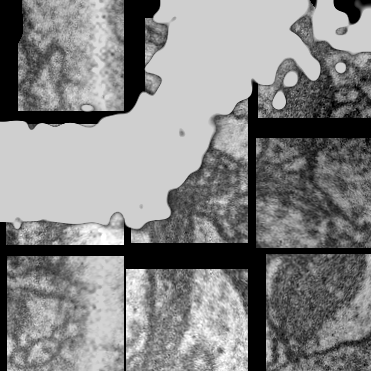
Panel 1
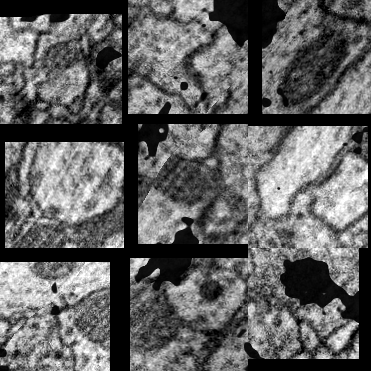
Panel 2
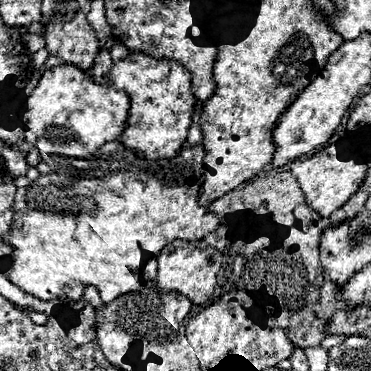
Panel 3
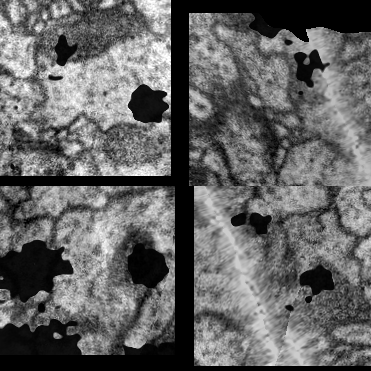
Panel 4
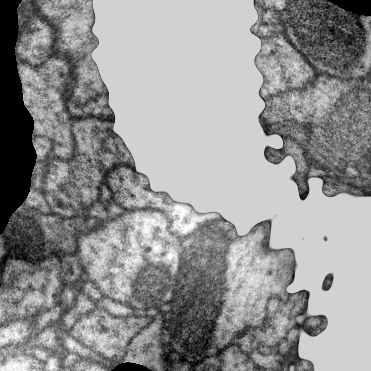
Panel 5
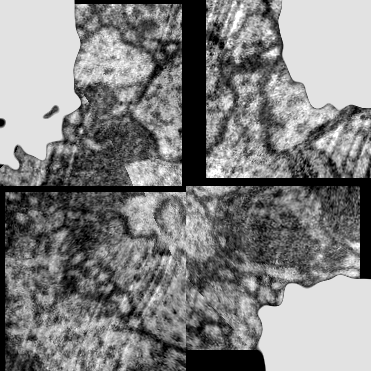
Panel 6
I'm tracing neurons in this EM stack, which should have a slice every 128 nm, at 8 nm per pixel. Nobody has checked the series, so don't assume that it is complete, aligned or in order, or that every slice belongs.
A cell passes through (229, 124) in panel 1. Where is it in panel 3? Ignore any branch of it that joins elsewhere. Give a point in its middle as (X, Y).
(307, 126)

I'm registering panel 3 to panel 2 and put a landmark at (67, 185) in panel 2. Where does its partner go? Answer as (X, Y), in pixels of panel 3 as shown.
(59, 127)

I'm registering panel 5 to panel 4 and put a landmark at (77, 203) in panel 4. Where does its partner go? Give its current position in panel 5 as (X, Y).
(55, 93)

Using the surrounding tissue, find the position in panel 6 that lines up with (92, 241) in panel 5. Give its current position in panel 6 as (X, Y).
(109, 41)

